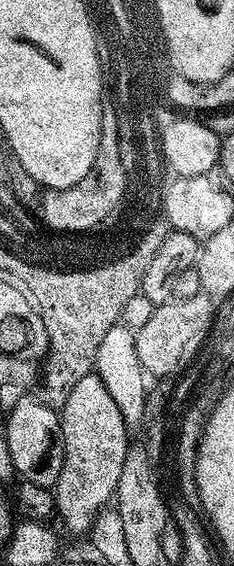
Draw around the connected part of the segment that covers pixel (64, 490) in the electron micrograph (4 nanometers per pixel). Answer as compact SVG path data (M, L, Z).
M95 373L84 375L78 381L78 385L74 385L74 389L70 389L70 393L64 399L58 414L60 421L58 439L62 444L63 459L60 476L54 486L56 515L74 534L80 535L83 531L85 534L91 532L97 516L113 502L118 477L122 477L122 465L126 462L126 455L130 452L126 431L128 427L118 405L114 405L114 397L110 397L110 391L106 389L100 376Z

